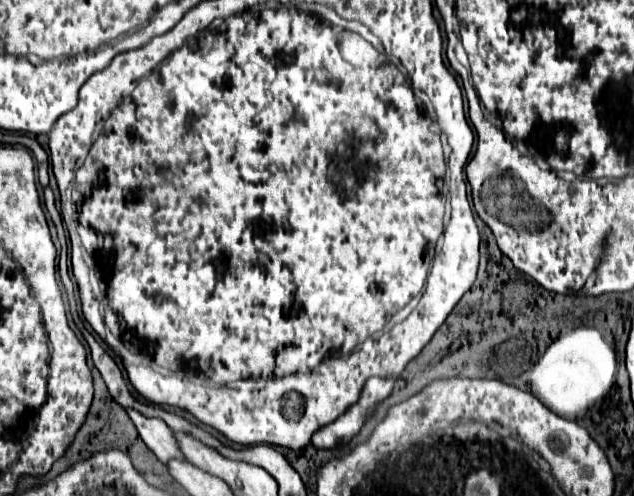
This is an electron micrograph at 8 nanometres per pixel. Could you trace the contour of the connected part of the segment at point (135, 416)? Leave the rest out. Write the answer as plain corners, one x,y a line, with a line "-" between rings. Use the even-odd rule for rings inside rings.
127,408
127,414
133,420
133,424
135,424
141,440
147,444
147,448
163,464
167,464
167,460
171,460
171,458
183,458
183,454
177,448
175,438
171,436
169,426
163,420
159,420
159,418
147,418
147,416
143,416
141,412
137,412
133,408

